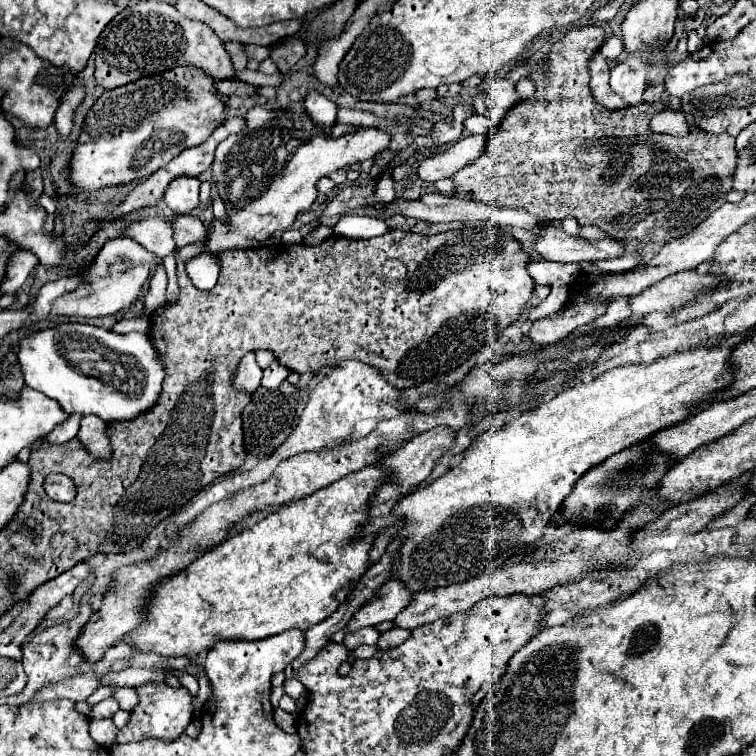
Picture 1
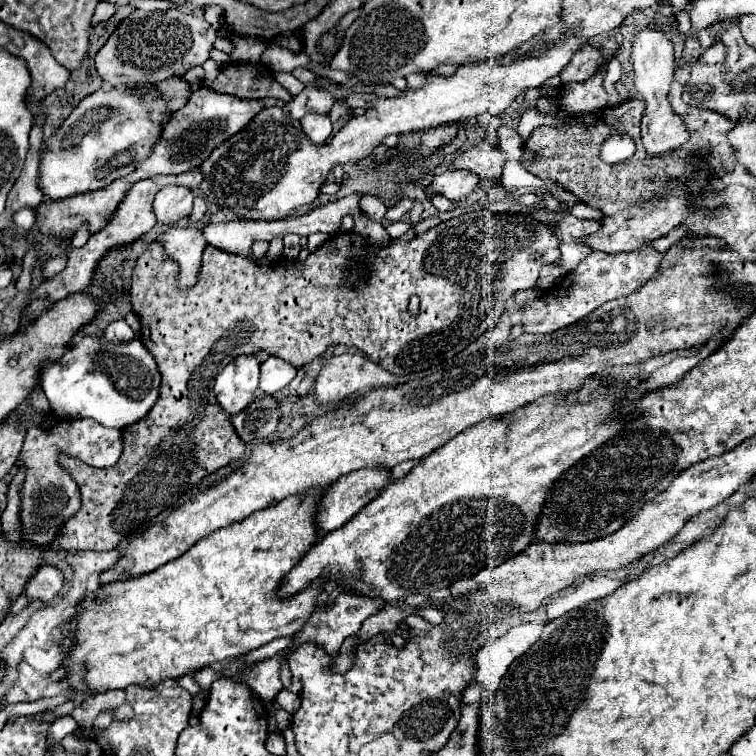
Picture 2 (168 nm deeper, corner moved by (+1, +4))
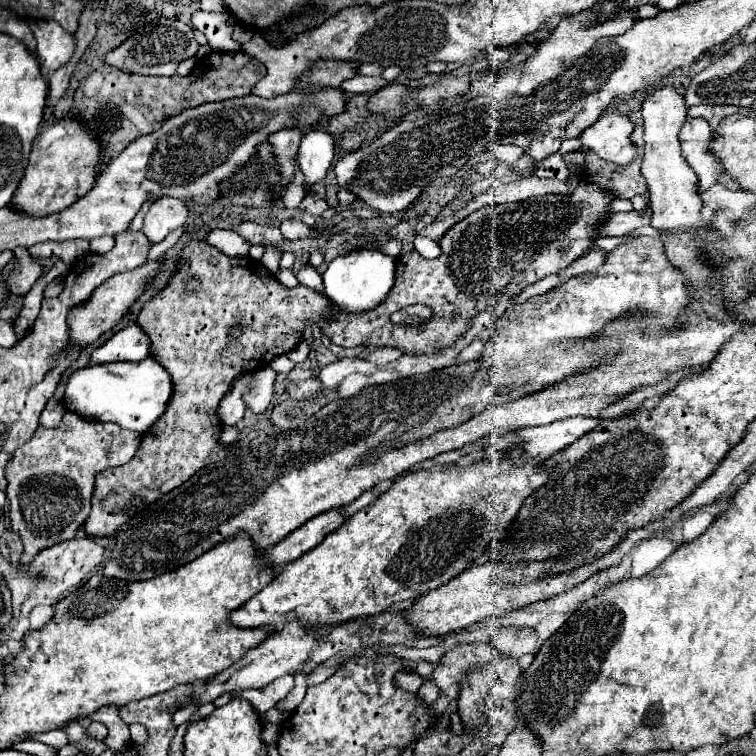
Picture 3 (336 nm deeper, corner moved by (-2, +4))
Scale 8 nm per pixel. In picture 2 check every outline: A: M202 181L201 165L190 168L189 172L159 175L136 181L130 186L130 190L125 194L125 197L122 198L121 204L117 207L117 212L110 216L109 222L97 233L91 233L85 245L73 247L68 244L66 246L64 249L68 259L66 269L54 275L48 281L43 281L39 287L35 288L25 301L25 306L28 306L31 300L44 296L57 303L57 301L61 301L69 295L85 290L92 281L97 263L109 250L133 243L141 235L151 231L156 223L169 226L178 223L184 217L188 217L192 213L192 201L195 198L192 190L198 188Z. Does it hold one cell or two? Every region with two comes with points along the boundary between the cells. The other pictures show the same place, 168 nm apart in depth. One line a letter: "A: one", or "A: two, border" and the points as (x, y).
A: two, border (192, 189), (181, 184), (166, 184), (161, 188), (152, 203), (158, 222)

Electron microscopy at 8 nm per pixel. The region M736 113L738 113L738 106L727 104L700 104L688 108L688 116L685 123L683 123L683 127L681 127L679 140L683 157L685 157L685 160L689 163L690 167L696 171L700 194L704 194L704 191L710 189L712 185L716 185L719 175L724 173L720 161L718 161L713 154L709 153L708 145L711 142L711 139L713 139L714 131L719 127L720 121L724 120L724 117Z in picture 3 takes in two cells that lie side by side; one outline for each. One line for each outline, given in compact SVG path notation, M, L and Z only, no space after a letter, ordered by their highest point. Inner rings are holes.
M700 104L688 108L688 116L702 117L702 120L709 122L712 131L716 131L720 125L720 121L724 117L738 113L738 106L735 105L711 105Z
M687 116L679 133L682 155L696 171L700 194L716 185L719 175L724 173L720 161L708 150L713 133L709 122L702 117L691 116Z

